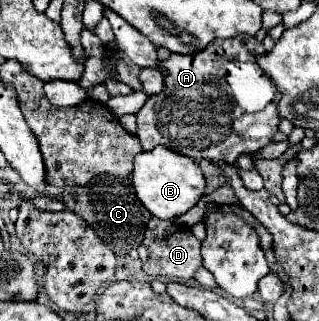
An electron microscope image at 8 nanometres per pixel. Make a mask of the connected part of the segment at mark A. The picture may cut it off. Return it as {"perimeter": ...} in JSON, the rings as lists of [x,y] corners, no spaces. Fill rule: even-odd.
{"perimeter":[[[236,36],[230,40],[216,38],[208,44],[206,50],[192,56],[172,54],[168,60],[160,62],[164,70],[164,90],[160,94],[148,96],[146,104],[136,114],[136,136],[140,138],[142,148],[152,150],[162,144],[196,160],[206,158],[234,164],[240,154],[252,154],[258,148],[270,144],[280,124],[280,112],[276,108],[280,94],[276,94],[276,98],[264,110],[248,114],[236,106],[230,94],[230,86],[224,78],[224,60],[236,58],[242,50],[244,54],[254,54],[254,58],[264,54],[264,48],[256,38]],[[218,150],[226,152],[226,156],[216,156]]]}

